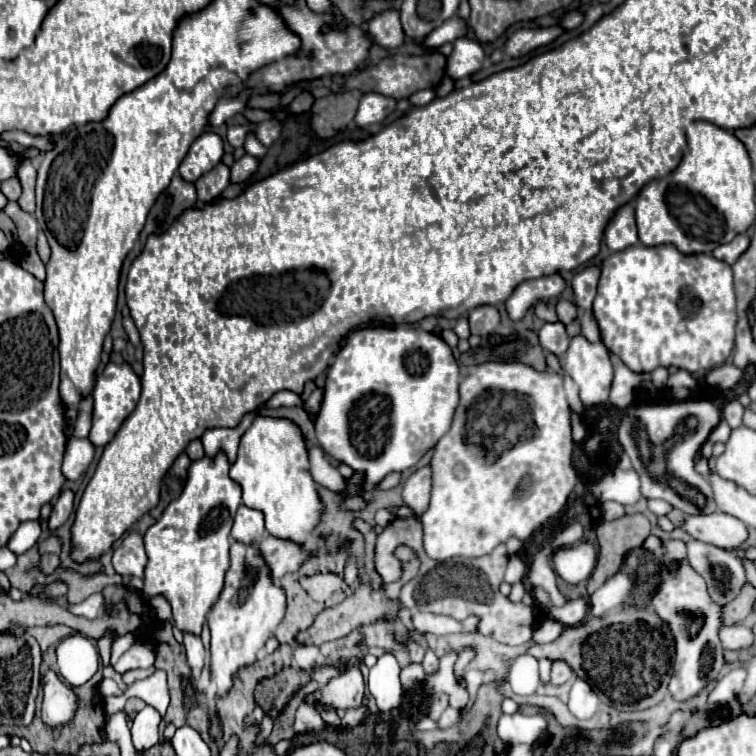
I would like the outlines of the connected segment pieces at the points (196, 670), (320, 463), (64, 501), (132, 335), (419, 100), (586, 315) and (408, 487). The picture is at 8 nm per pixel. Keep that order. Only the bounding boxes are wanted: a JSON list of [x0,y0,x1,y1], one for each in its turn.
[[183,634,205,678],[307,446,345,494],[49,488,73,530],[123,317,141,345],[409,90,435,106],[581,312,601,342],[403,466,431,514]]

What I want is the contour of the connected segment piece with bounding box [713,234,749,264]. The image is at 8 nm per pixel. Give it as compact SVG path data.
M739 234L739 236L733 238L733 242L715 248L715 250L713 250L713 256L715 256L717 260L727 262L727 264L735 264L737 258L747 250L747 246L749 246L749 236L747 236L747 234Z

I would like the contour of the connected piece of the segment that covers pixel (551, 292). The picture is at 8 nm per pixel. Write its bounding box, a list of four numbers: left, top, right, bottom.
[505,274,565,320]

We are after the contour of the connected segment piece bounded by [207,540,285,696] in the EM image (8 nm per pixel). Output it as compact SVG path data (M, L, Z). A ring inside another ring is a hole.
M231 542L231 566L225 576L225 588L209 612L207 624L211 630L209 646L209 670L215 684L215 694L225 696L233 688L233 678L237 672L255 662L257 654L263 650L267 638L275 632L285 616L285 592L275 586L269 578L269 568L255 544L247 546L241 542Z

